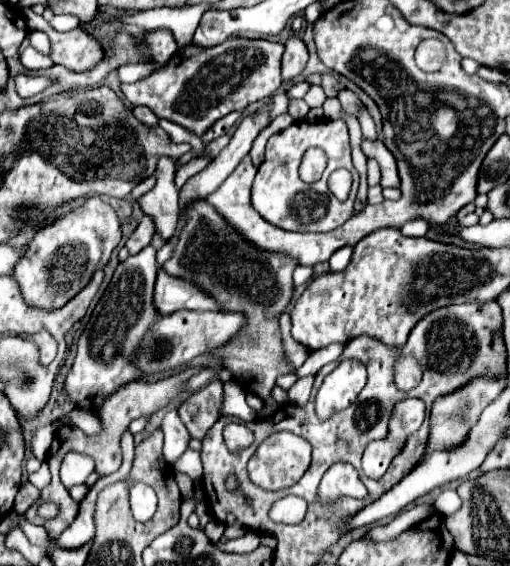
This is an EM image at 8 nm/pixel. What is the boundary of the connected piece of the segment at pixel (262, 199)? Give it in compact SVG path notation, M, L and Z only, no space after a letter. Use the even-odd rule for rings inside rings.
M344 118L336 120L322 120L316 124L310 122L294 122L284 132L274 134L274 138L266 144L266 158L258 168L258 174L254 178L254 208L260 212L262 218L266 218L270 224L292 230L292 232L326 232L342 226L346 220L354 216L354 200L358 190L358 170L352 164L350 156L350 144L348 144L348 126ZM308 148L320 148L328 156L328 168L322 174L318 182L306 184L300 174L298 166L302 162L302 156ZM346 168L352 172L352 190L350 198L340 202L334 198L334 194L328 188L328 176L338 170Z

